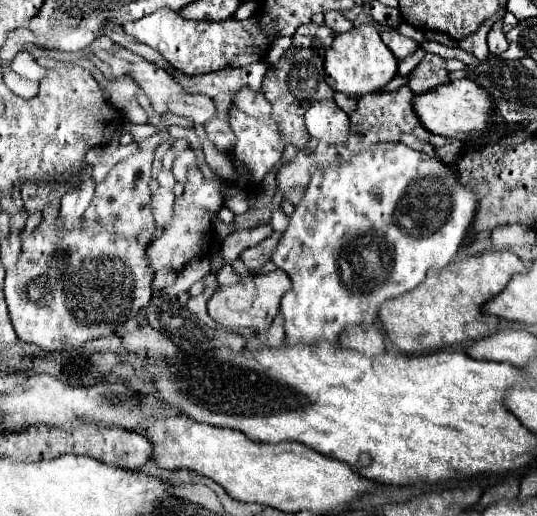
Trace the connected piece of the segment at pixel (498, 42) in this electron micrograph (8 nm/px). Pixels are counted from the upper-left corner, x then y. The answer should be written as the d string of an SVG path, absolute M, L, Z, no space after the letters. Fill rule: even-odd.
M497 25L489 31L487 41L489 41L489 51L491 51L491 55L501 55L501 53L507 49L507 39L505 39L503 31L501 31Z

